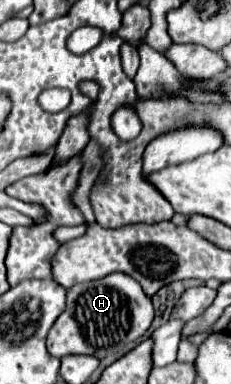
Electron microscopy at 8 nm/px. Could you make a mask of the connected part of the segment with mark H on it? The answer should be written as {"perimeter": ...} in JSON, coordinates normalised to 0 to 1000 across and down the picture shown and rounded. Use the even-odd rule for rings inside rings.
{"perimeter":[[[532,708],[472,714],[437,729],[394,729],[333,740],[290,755],[281,813],[247,828],[203,875],[203,917],[273,932],[299,922],[368,922],[446,938],[550,896],[619,875],[662,839],[662,792],[654,776],[602,750],[602,734]],[[342,802],[342,839],[325,807]]]}

